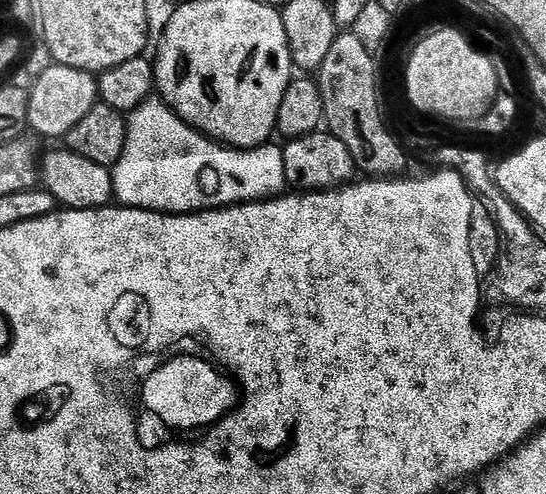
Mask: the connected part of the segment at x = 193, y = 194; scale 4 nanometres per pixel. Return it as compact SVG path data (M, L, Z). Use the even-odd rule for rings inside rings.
M161 99L145 101L126 122L124 155L112 167L114 196L119 206L147 209L157 213L203 213L205 209L224 209L228 205L247 205L250 201L269 201L287 188L282 145L257 145L254 149L232 149L205 137L170 110Z

